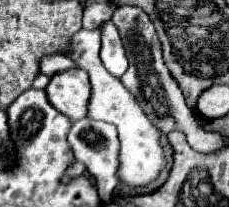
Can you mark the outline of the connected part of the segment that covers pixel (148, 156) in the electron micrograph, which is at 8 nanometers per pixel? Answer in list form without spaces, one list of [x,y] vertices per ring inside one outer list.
[[[82,29],[72,37],[70,59],[74,59],[78,63],[78,67],[84,67],[88,71],[90,83],[92,83],[92,99],[88,105],[88,117],[116,125],[118,137],[120,137],[120,171],[118,171],[118,175],[120,175],[122,183],[128,187],[150,185],[158,179],[158,175],[166,167],[166,157],[164,157],[164,151],[160,145],[160,131],[156,125],[152,125],[148,121],[142,107],[136,103],[136,97],[120,83],[120,79],[110,75],[104,69],[98,53],[100,53],[100,29],[94,29],[94,31]]]

